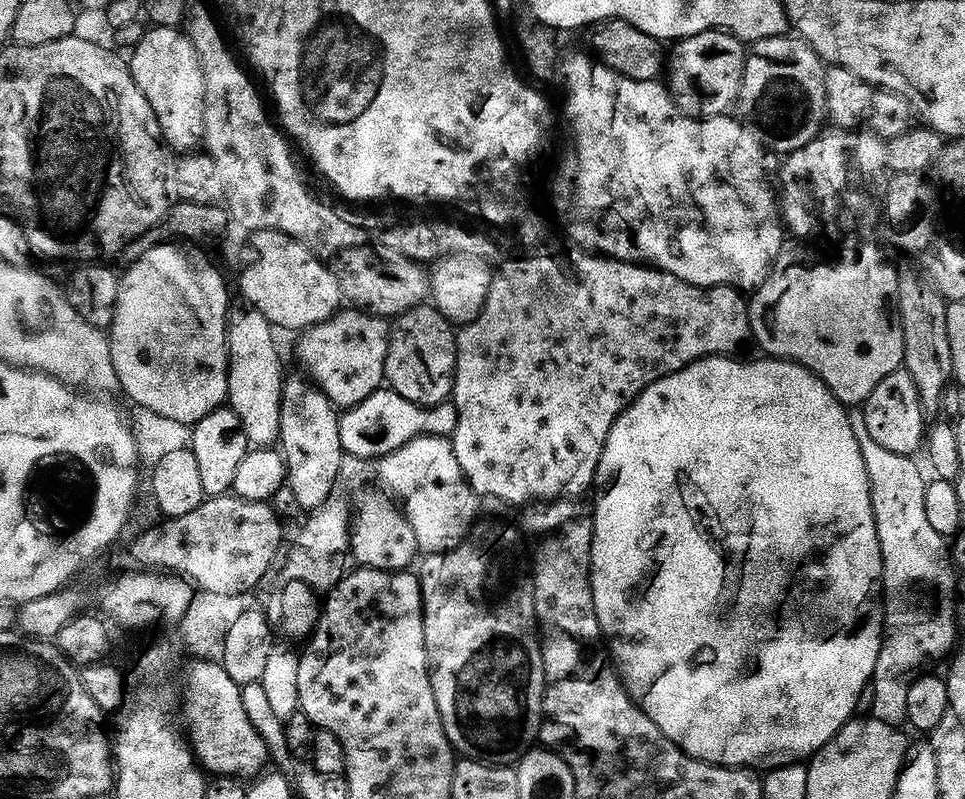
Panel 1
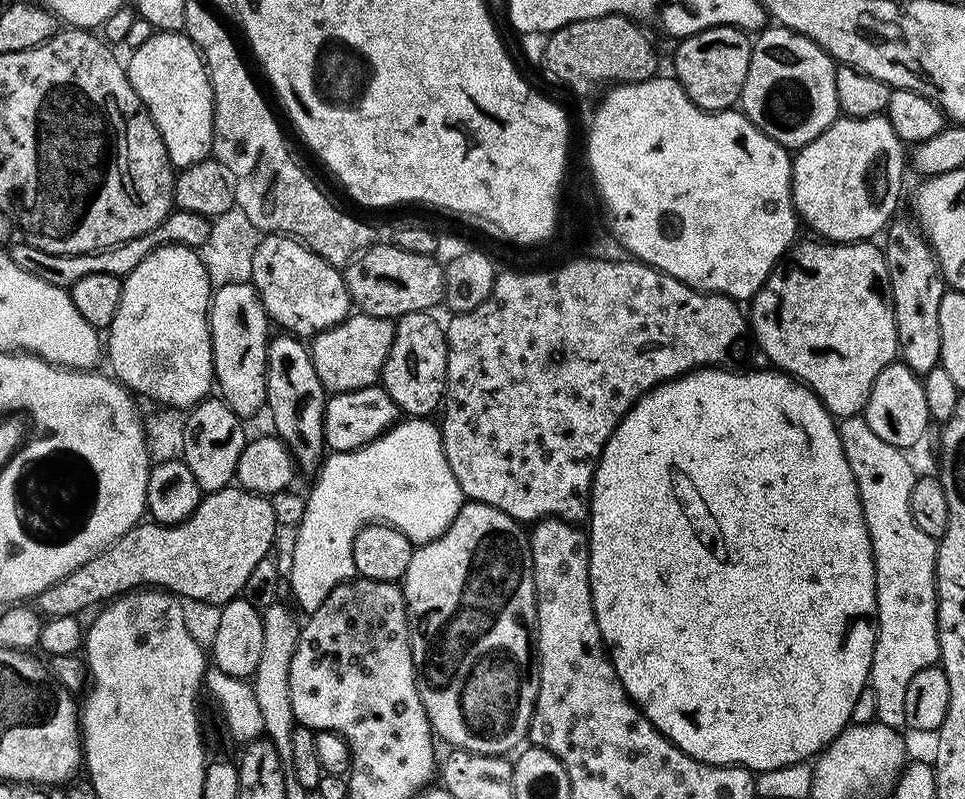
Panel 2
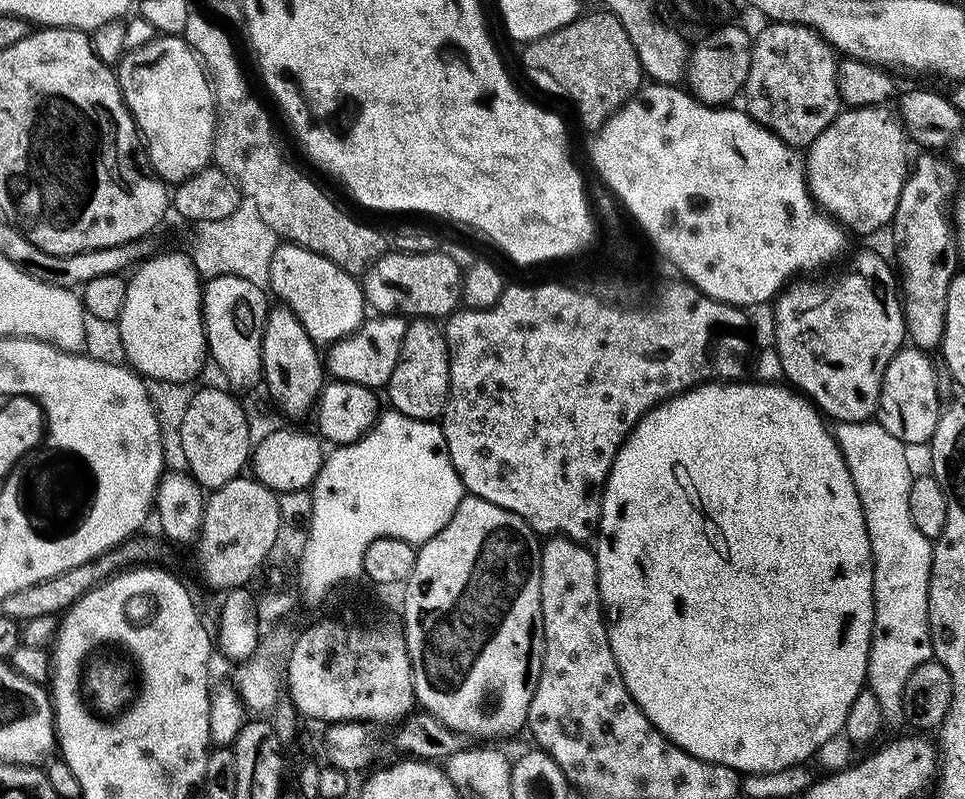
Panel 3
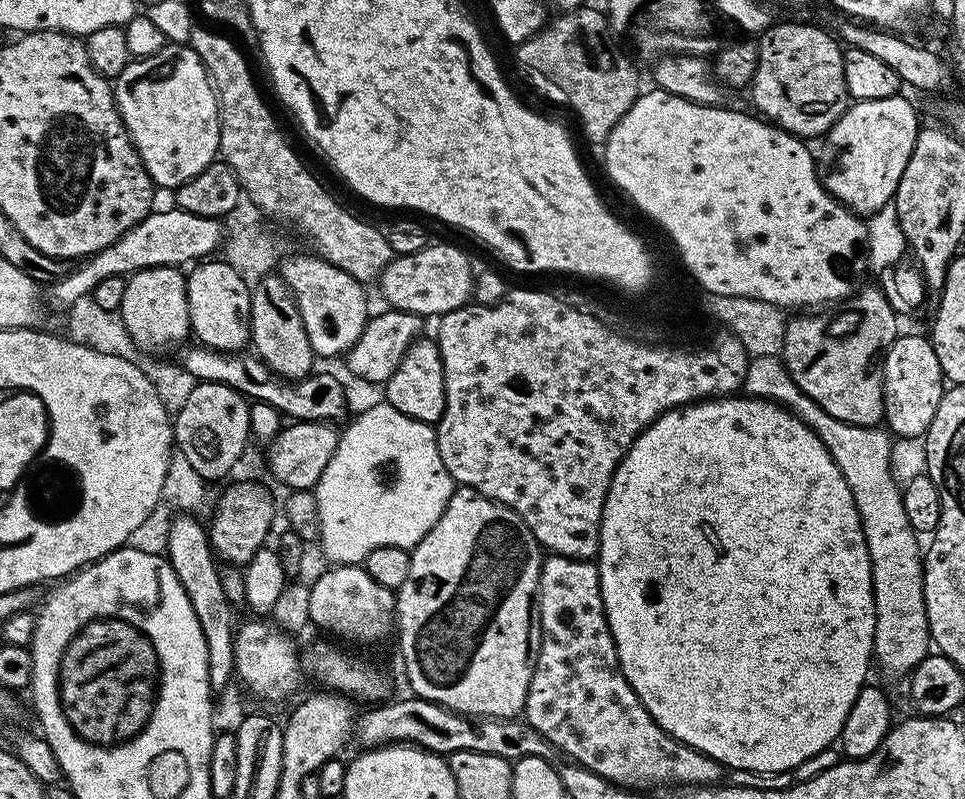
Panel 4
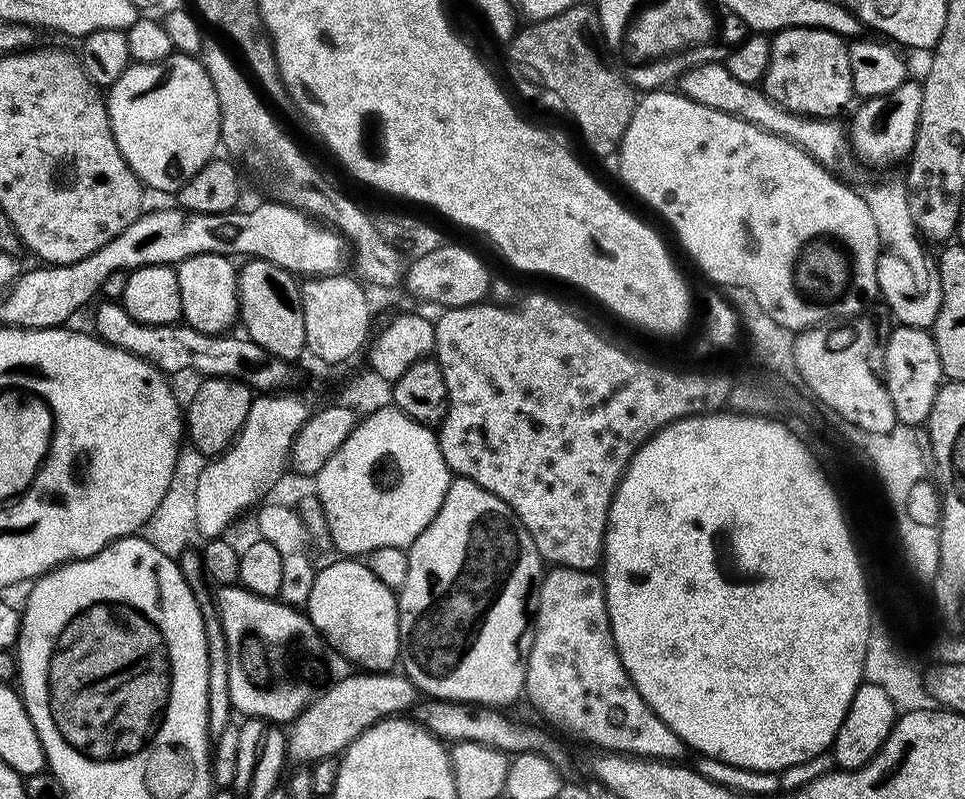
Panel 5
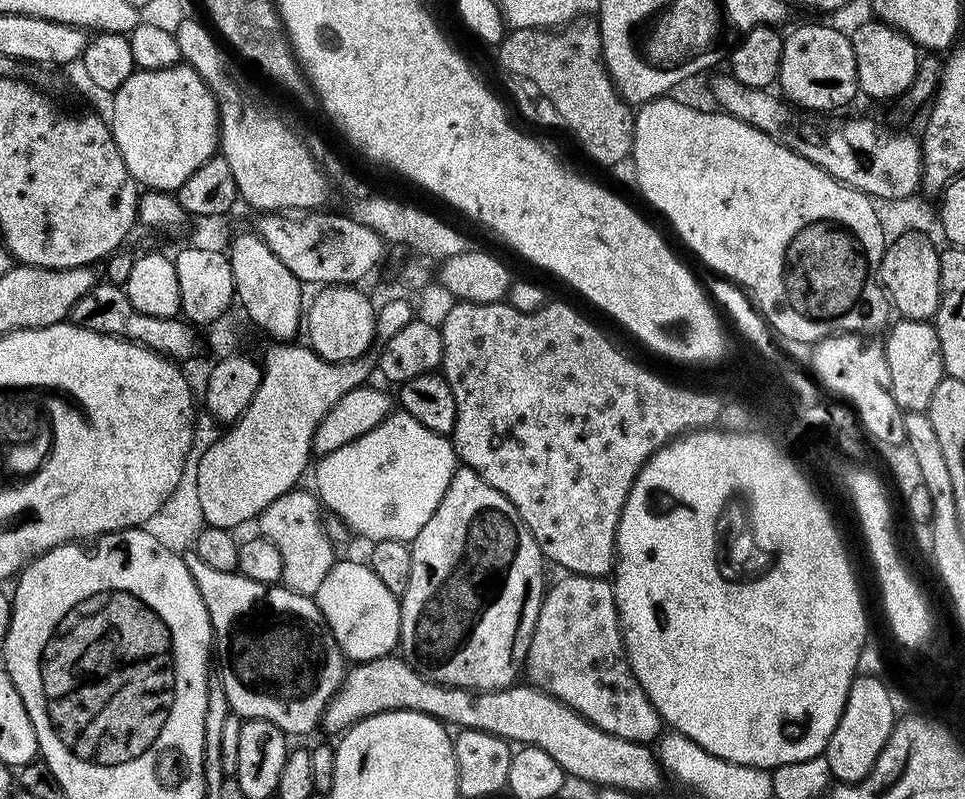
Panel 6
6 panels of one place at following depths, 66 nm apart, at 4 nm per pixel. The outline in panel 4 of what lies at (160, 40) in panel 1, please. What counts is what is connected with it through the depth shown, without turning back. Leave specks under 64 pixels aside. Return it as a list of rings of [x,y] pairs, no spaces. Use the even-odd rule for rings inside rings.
[[[165,43],[158,54],[141,56],[128,61],[126,70],[114,78],[116,109],[138,150],[144,168],[157,189],[181,188],[190,178],[202,174],[206,166],[217,159],[220,151],[220,104],[216,101],[214,82],[204,69],[202,58],[188,44]]]

